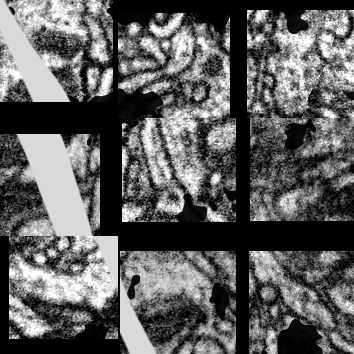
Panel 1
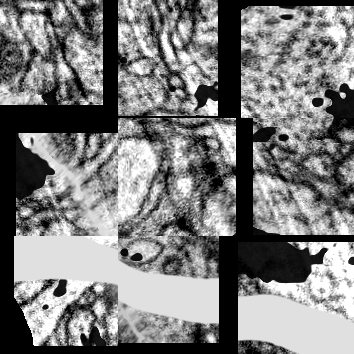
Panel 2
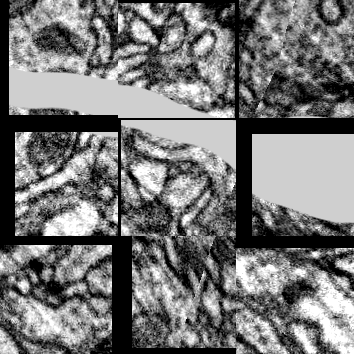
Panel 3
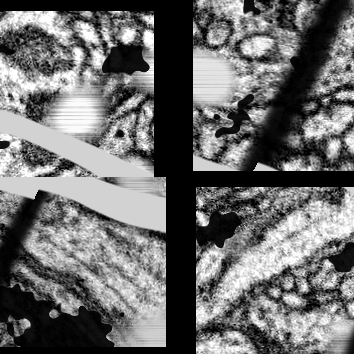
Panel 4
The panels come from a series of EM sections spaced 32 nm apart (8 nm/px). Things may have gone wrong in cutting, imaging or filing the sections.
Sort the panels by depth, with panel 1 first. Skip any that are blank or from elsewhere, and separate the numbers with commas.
1, 3, 4, 2

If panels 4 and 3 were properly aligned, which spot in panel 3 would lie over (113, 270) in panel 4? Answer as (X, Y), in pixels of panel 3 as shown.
(302, 294)

